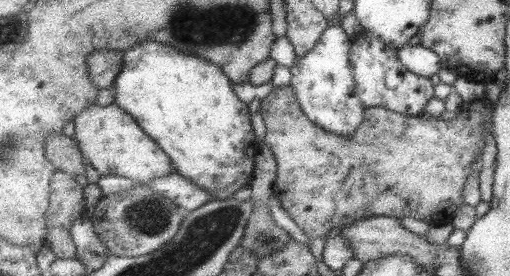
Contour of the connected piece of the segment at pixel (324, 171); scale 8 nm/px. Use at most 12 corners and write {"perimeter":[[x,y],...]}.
{"perimeter":[[291,84],[261,101],[276,196],[311,240],[451,223],[492,106],[367,107],[342,137]]}

